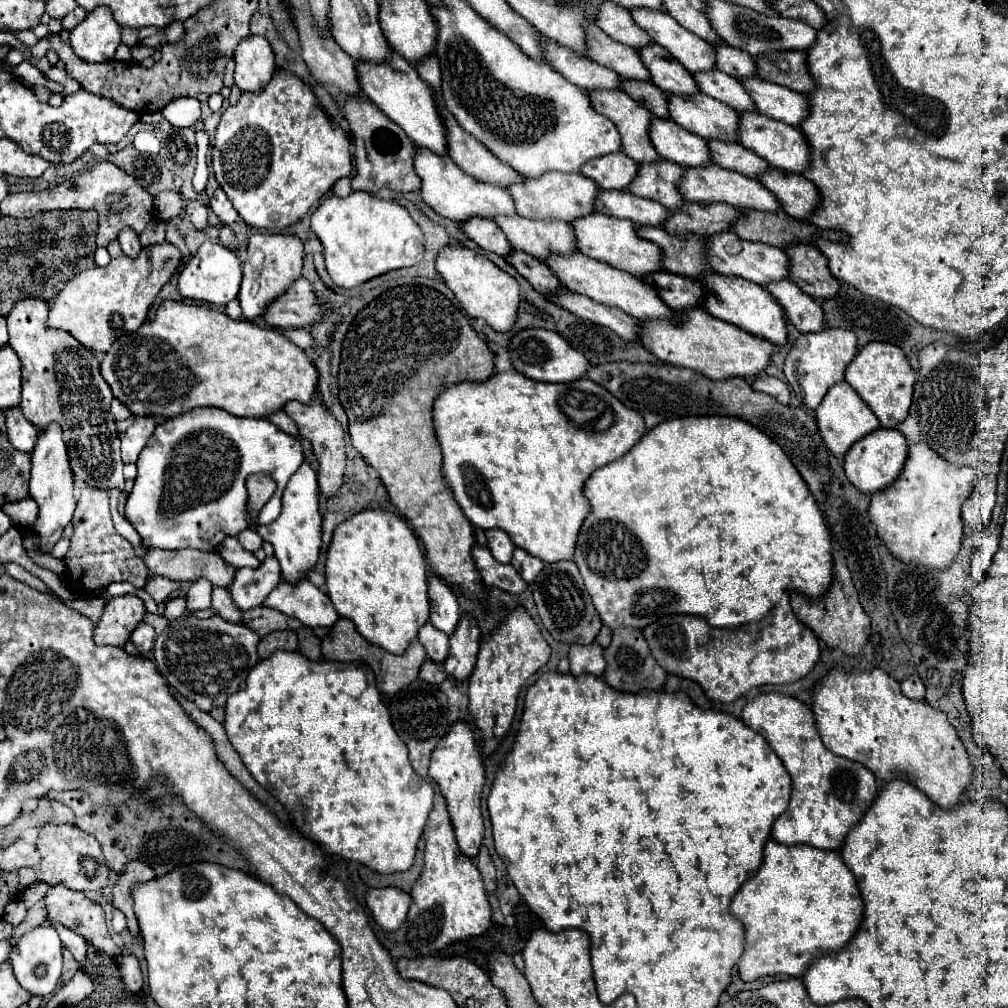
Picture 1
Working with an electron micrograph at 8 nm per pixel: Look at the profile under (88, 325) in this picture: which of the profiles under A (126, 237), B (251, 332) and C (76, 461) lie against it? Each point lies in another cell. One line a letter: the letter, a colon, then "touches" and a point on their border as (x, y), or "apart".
A: touches (135, 257)
B: touches (122, 336)
C: touches (65, 331)

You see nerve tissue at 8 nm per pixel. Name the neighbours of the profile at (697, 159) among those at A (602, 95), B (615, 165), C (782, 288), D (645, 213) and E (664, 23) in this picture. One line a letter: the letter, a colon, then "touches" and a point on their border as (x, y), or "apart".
A: touches (650, 140)
B: apart
C: apart
D: apart
E: apart

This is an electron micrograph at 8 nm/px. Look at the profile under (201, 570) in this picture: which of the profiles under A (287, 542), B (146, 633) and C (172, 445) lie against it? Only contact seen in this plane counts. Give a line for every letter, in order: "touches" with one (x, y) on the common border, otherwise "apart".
A: apart
B: apart
C: touches (180, 549)

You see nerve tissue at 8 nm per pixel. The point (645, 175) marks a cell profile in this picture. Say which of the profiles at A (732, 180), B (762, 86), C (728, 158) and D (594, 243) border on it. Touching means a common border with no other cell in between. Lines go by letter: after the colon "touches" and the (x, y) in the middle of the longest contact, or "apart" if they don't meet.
A: touches (678, 183)
B: apart
C: apart
D: apart

